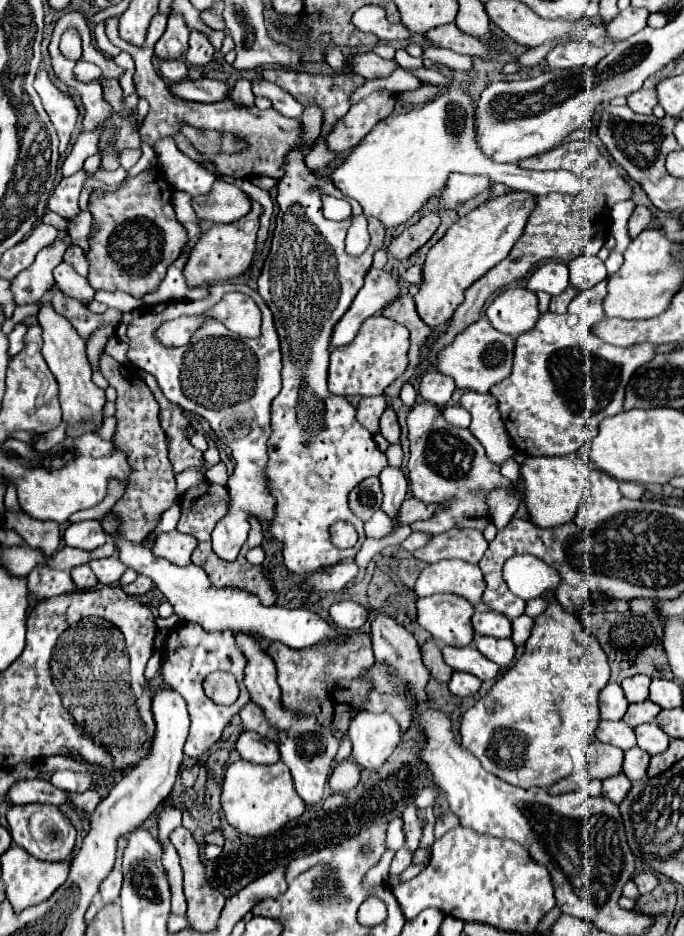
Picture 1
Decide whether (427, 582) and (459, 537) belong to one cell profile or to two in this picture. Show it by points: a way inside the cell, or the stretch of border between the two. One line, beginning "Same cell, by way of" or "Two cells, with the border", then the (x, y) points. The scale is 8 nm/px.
Two cells, with the border (427, 565), (435, 564), (447, 559), (460, 559), (478, 565)

